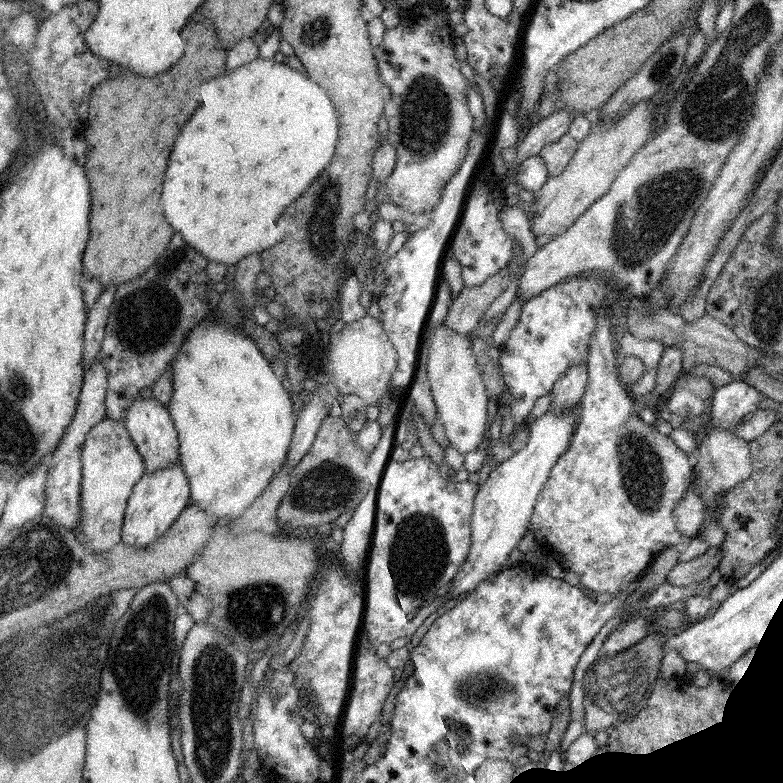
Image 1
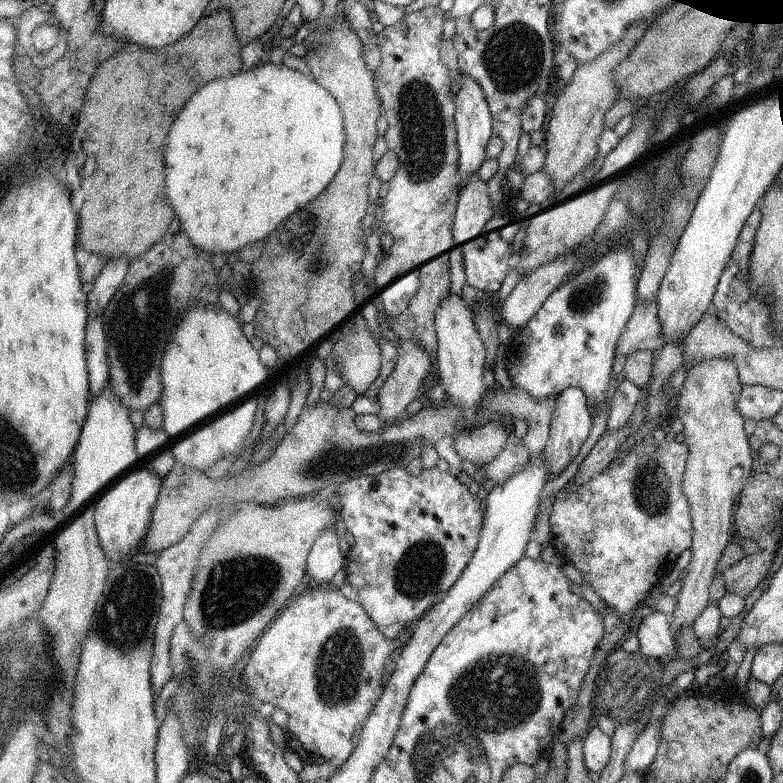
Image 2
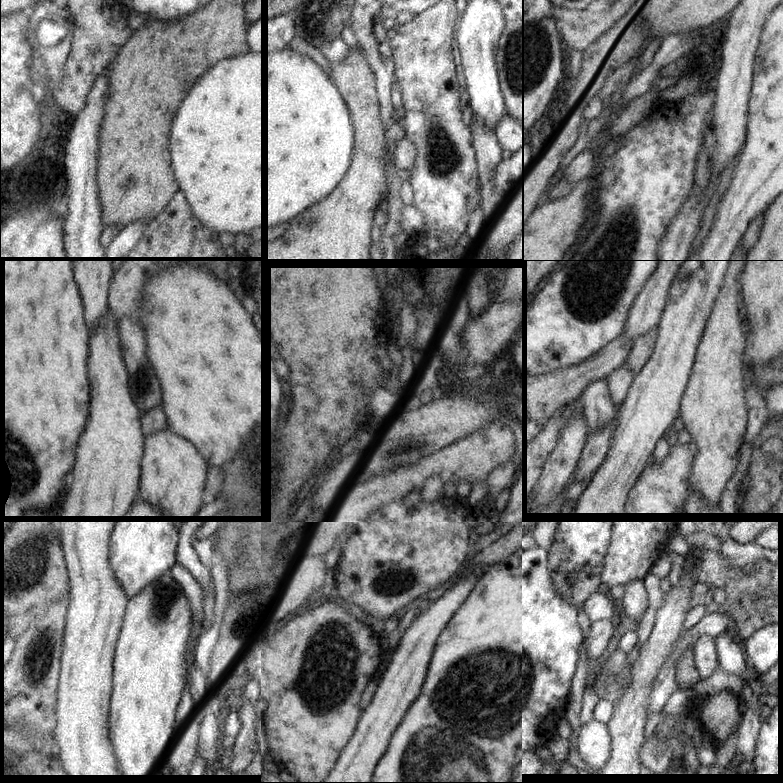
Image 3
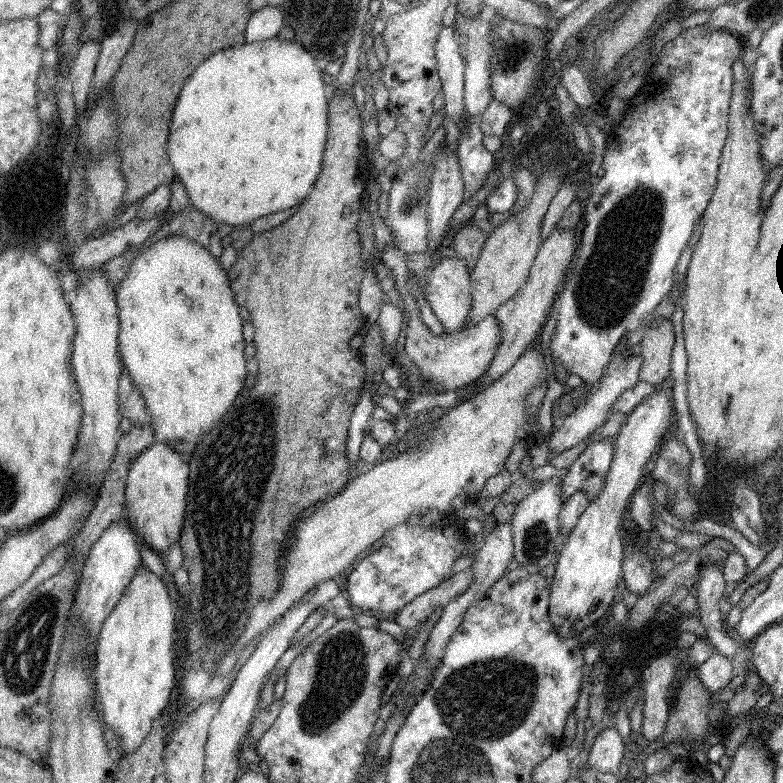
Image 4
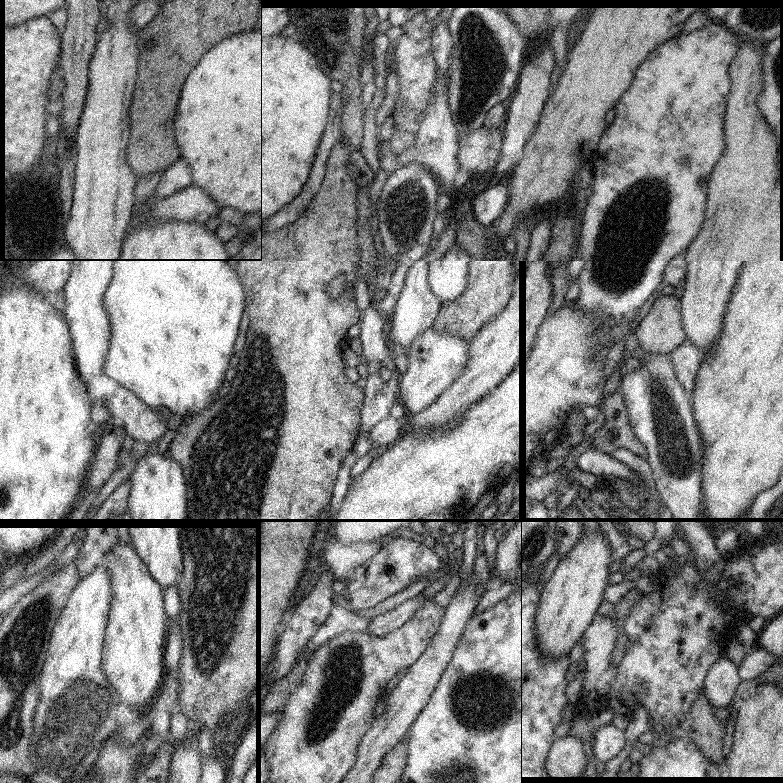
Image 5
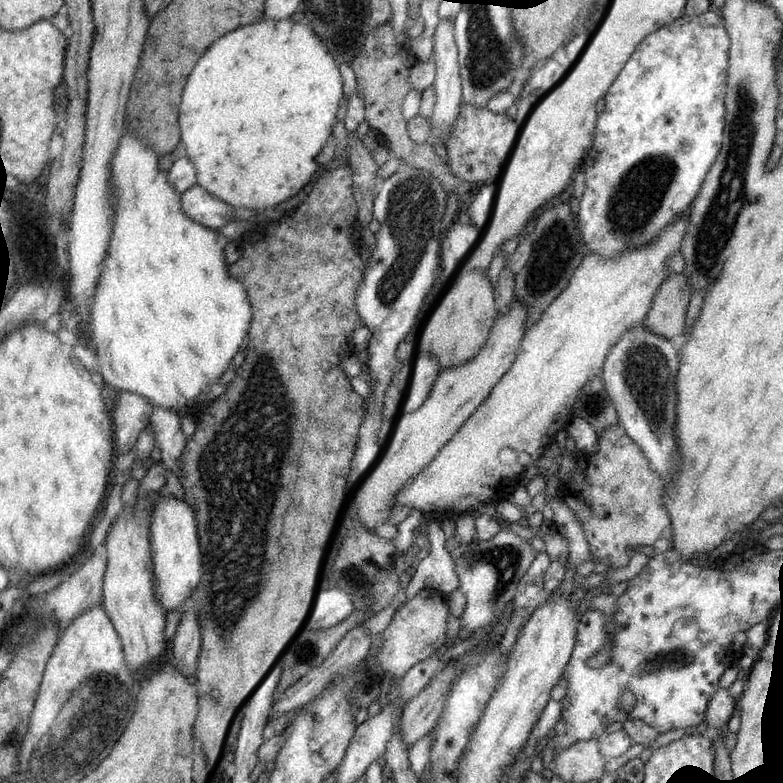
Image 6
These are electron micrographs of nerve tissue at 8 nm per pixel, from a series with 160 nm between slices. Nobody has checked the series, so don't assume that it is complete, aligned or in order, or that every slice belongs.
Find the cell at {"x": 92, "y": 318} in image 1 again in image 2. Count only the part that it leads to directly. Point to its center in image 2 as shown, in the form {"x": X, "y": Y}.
{"x": 112, "y": 281}

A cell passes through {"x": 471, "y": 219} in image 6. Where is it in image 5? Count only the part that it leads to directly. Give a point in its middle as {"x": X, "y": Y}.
{"x": 488, "y": 205}

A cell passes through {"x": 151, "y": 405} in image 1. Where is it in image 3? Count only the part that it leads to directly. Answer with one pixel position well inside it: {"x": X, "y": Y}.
{"x": 174, "y": 474}

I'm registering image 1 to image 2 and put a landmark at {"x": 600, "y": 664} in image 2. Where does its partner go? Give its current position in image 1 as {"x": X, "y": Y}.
{"x": 591, "y": 657}

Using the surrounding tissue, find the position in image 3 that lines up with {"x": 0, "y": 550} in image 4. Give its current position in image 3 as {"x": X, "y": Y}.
{"x": 12, "y": 547}

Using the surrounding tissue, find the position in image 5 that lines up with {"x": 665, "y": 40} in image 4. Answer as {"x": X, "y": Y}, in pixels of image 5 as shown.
{"x": 661, "y": 48}

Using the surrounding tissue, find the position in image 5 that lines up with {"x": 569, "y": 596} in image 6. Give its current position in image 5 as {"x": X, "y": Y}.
{"x": 575, "y": 592}

